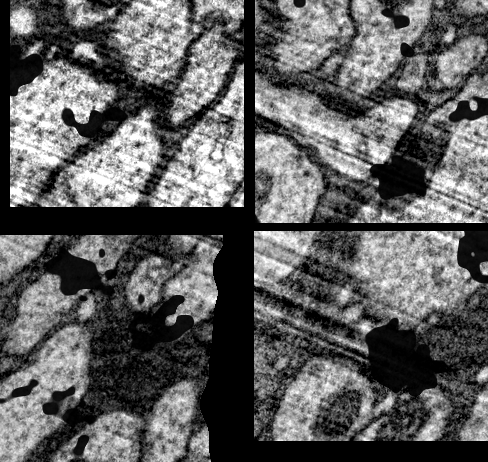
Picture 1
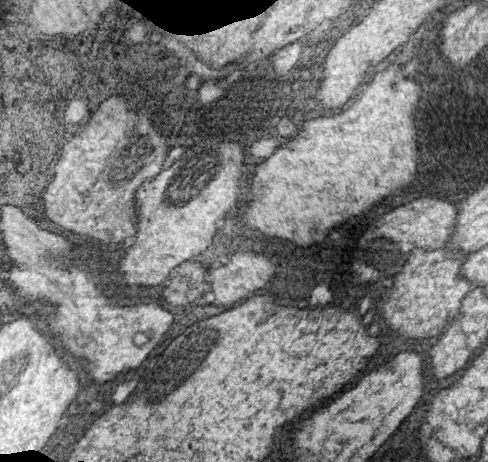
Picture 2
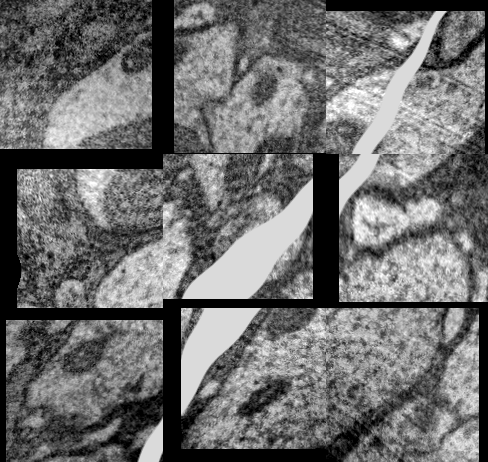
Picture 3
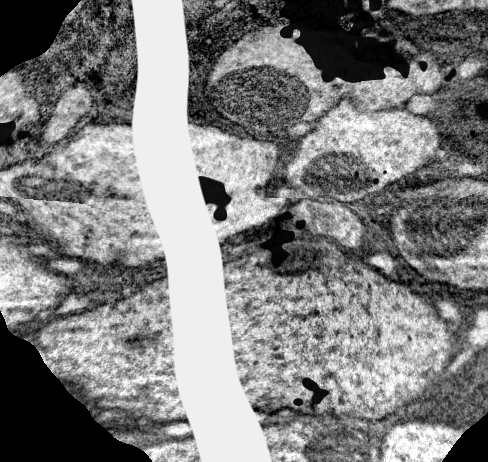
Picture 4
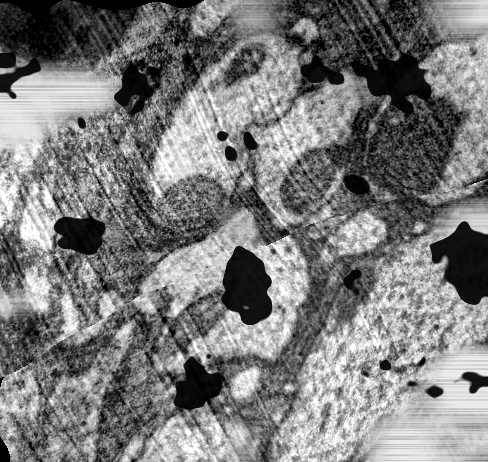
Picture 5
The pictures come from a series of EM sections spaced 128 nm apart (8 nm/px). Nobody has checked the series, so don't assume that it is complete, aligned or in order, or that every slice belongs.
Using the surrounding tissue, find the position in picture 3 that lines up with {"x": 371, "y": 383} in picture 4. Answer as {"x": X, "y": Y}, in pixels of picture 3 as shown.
{"x": 411, "y": 339}

